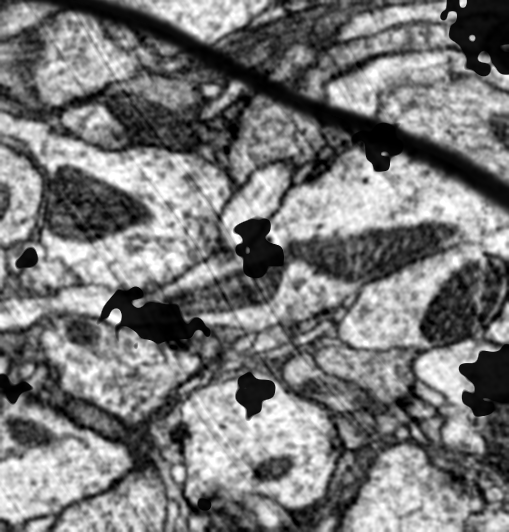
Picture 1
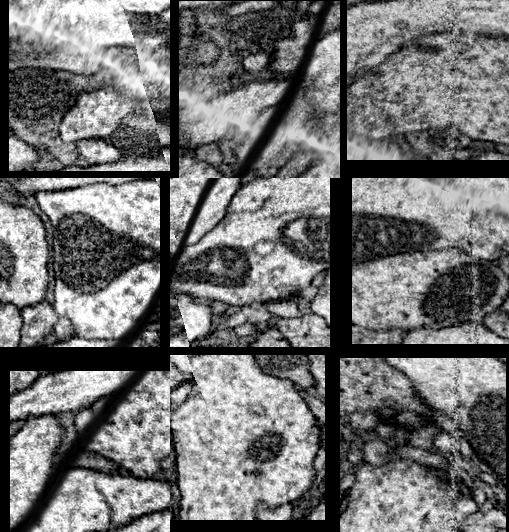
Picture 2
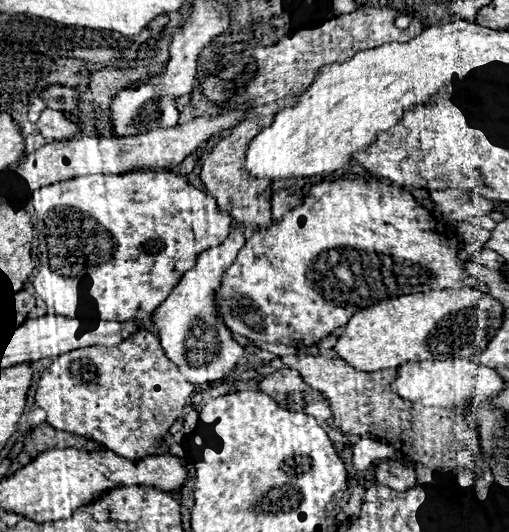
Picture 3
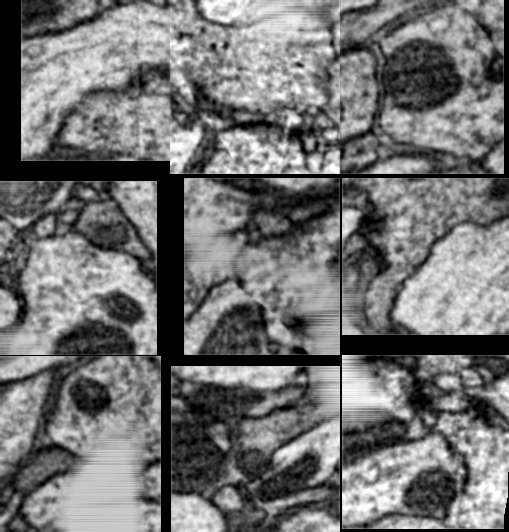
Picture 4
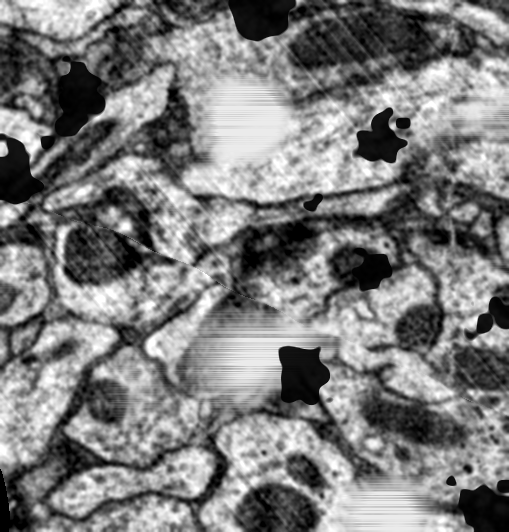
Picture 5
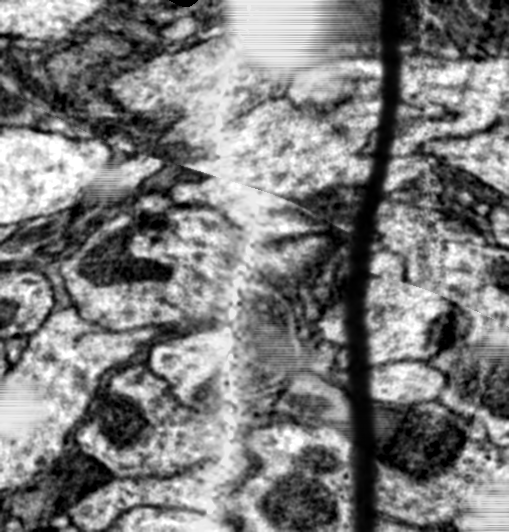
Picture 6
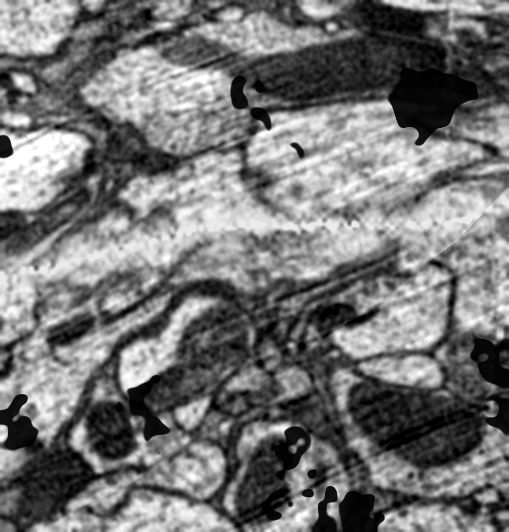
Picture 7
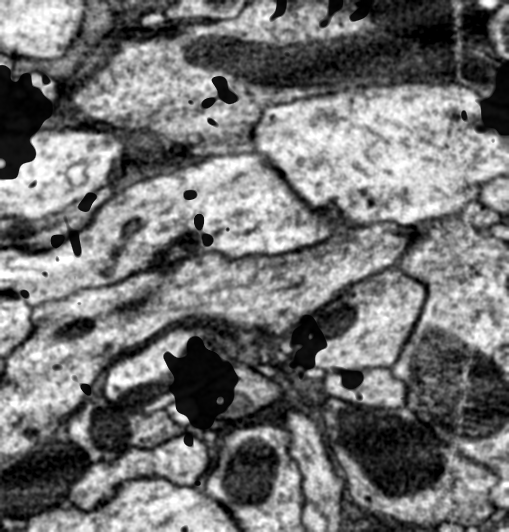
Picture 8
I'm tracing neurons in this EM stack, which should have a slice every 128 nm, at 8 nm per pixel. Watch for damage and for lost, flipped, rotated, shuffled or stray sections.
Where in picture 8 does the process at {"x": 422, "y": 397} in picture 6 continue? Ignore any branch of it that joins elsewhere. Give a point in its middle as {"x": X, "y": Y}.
{"x": 368, "y": 388}

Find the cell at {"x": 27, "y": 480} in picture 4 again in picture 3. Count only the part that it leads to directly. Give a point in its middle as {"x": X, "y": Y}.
{"x": 44, "y": 438}

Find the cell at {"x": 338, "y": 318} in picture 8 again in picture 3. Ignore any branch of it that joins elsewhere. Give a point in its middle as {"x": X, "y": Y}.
{"x": 447, "y": 323}

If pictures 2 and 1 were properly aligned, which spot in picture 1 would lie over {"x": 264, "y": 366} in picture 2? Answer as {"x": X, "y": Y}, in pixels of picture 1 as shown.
{"x": 287, "y": 393}

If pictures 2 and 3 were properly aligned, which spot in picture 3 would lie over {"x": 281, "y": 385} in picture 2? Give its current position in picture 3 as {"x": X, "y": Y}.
{"x": 309, "y": 418}

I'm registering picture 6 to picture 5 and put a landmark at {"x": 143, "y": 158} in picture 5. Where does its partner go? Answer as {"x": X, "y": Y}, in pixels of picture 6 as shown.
{"x": 176, "y": 179}

